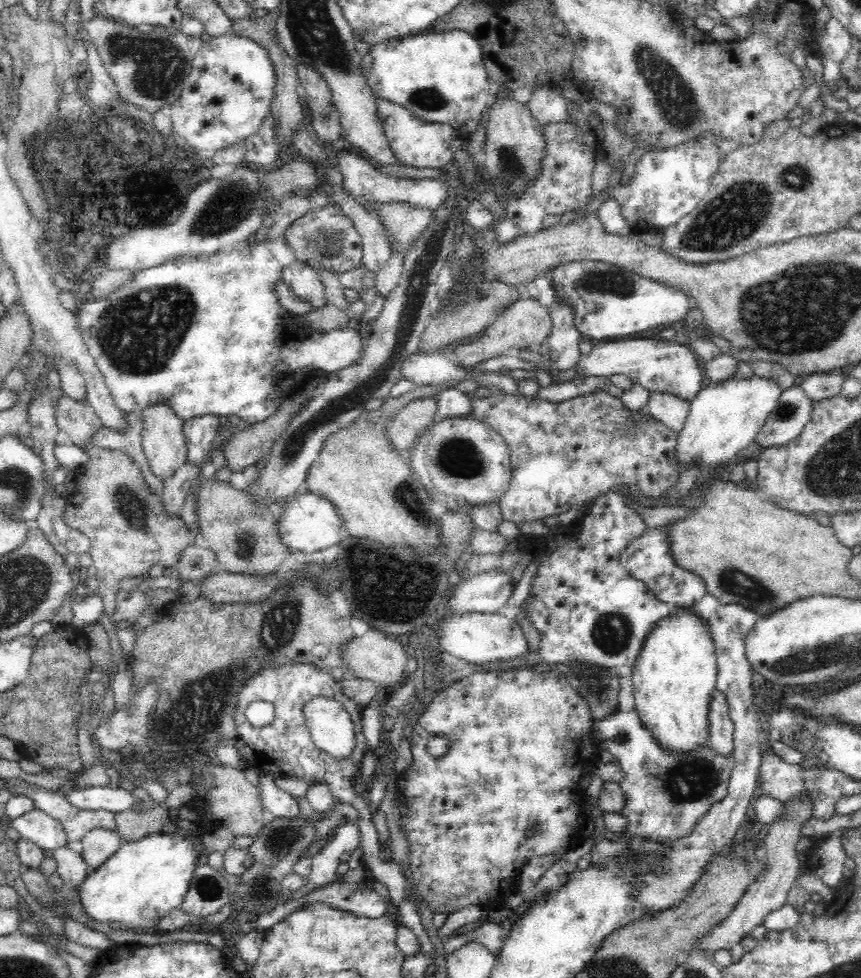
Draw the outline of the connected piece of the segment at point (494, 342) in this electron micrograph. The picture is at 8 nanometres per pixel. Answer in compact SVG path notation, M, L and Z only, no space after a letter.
M529 297L518 299L509 307L506 307L496 318L496 321L479 336L475 336L470 344L458 345L454 353L457 356L458 366L471 367L478 362L484 362L488 358L498 356L509 348L525 349L528 345L540 346L546 342L546 338L551 334L552 320L546 307L538 303L538 299Z

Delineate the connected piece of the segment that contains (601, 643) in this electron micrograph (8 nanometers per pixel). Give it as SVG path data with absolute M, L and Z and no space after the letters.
M610 490L604 494L600 494L595 498L592 504L588 505L584 509L583 518L579 520L574 527L575 539L569 539L568 542L564 542L562 546L556 546L553 551L548 551L546 556L540 558L540 563L538 564L536 575L534 576L533 582L531 582L531 588L528 592L528 597L525 600L525 616L528 620L531 620L535 629L540 633L540 656L536 660L542 660L542 663L561 663L565 664L566 660L571 660L571 662L580 662L580 665L599 665L605 668L613 668L614 666L634 666L636 664L636 658L639 657L640 650L642 650L645 645L646 638L650 636L652 630L658 626L658 622L666 620L668 616L672 613L668 605L662 602L655 591L650 590L644 581L634 578L622 565L620 562L620 554L622 554L624 548L628 546L632 541L641 537L648 528L642 518L632 507L628 507L628 504L636 503L634 499L623 496L622 494Z

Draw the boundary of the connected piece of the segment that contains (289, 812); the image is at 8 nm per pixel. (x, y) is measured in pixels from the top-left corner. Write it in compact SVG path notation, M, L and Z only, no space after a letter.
M259 772L259 777L260 788L257 790L266 815L268 817L298 819L300 813L296 798L276 786L274 775Z

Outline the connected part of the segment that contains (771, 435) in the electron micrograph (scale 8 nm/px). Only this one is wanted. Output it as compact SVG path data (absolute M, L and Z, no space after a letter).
M798 383L784 389L777 406L753 440L760 448L788 445L810 420L813 400Z

